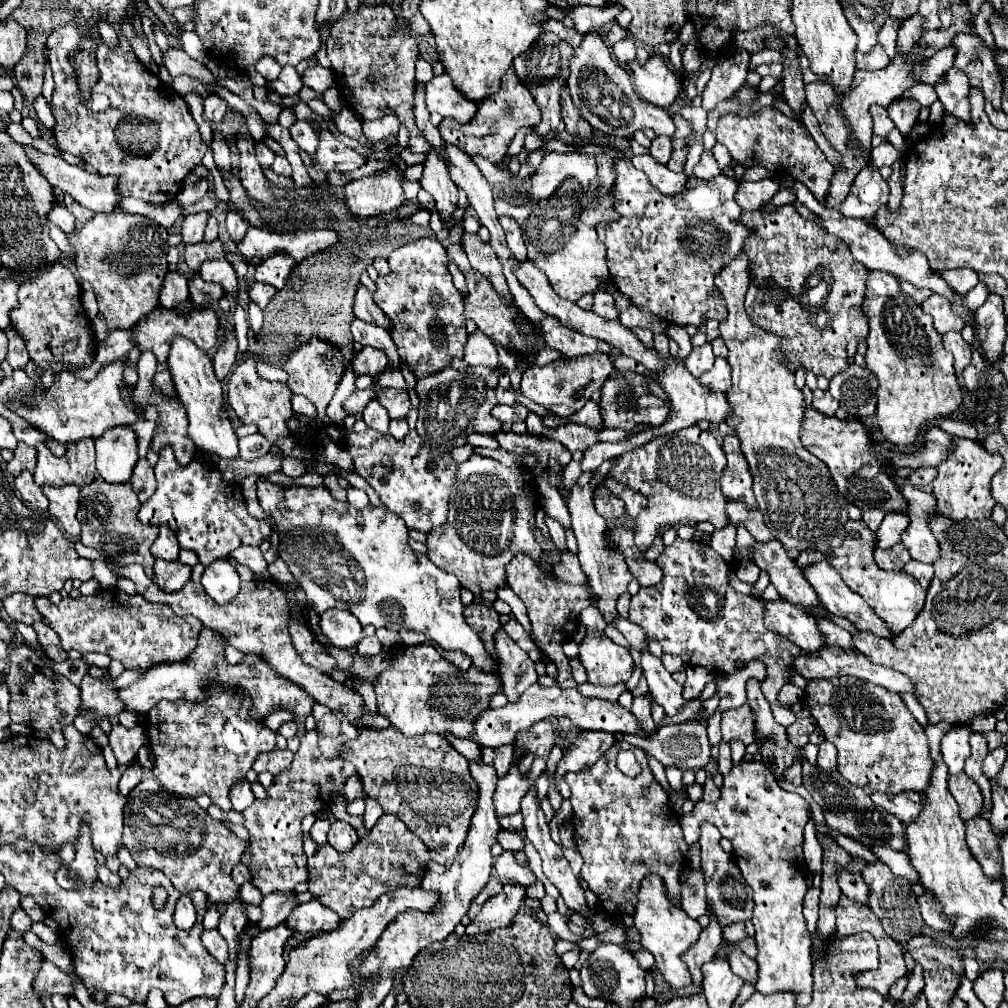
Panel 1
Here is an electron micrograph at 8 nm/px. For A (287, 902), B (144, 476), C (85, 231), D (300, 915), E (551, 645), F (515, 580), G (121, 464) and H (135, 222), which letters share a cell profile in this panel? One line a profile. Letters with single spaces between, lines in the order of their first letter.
A
B
C H
D
E F
G

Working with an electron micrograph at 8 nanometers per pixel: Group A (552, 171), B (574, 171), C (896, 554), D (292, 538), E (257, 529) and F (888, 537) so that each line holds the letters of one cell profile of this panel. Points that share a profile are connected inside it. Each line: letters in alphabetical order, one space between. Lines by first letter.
A B
C
D
E
F

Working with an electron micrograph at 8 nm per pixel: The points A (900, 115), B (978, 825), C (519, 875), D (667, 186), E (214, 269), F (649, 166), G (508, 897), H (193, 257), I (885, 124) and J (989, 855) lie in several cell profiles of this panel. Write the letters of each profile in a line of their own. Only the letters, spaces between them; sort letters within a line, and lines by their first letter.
A
B J
C
D F
E
G
H
I

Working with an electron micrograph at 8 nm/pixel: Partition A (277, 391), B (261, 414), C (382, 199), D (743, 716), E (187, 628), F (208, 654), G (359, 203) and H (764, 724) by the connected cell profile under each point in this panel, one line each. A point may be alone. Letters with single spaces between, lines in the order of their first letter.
A B
C G
D
E
F
H

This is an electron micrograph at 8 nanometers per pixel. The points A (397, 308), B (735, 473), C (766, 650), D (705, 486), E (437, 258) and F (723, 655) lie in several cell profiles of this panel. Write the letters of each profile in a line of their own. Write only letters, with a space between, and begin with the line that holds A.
A E
B
C F
D

